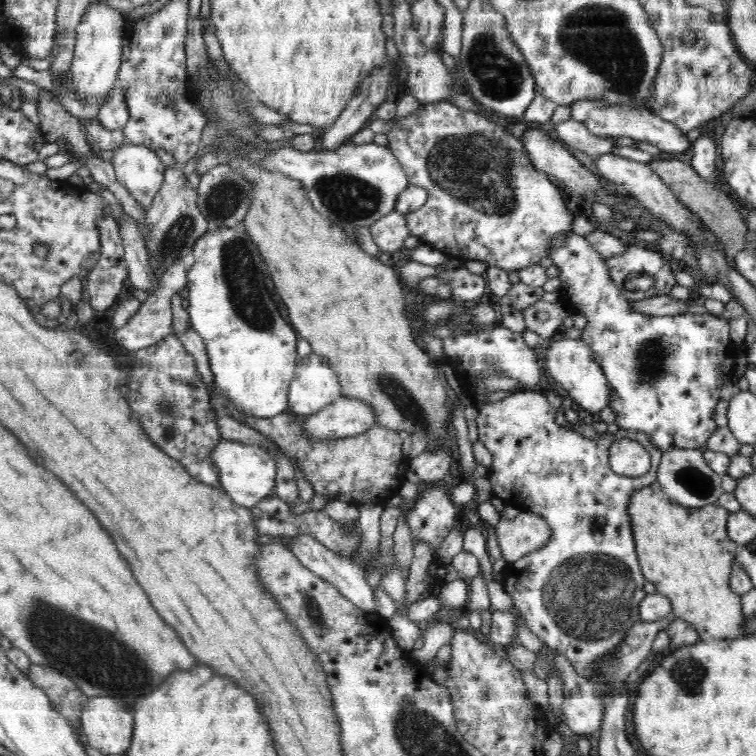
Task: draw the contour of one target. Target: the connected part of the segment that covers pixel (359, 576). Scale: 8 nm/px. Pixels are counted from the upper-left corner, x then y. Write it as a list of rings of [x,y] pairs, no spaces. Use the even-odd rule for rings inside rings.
[[[308,533],[289,537],[288,542],[289,549],[304,567],[310,569],[312,573],[316,573],[320,578],[332,583],[344,597],[351,600],[358,608],[364,611],[376,610],[372,587],[368,584],[365,569],[358,562],[354,562],[348,557],[338,556]]]

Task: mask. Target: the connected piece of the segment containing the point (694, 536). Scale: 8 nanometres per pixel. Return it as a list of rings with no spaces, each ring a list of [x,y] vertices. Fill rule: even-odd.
[[[658,481],[643,486],[632,493],[628,503],[635,549],[645,580],[652,582],[656,593],[660,593],[672,603],[671,618],[682,619],[698,631],[698,640],[731,639],[740,640],[743,632],[743,612],[741,597],[729,587],[729,576],[733,558],[741,545],[728,536],[727,521],[730,514],[718,503],[704,508],[683,507],[661,489]]]

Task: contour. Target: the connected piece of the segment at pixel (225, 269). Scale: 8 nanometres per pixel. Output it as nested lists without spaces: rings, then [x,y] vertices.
[[[216,228],[216,230],[208,230],[206,234],[202,234],[202,236],[196,240],[196,244],[192,246],[192,252],[190,254],[194,255],[195,262],[187,272],[186,288],[189,290],[189,308],[187,310],[190,315],[191,327],[198,332],[205,342],[210,368],[215,377],[215,385],[218,386],[223,393],[226,393],[230,403],[232,403],[238,411],[242,412],[242,414],[254,415],[258,418],[265,419],[289,412],[289,389],[291,381],[295,376],[296,365],[300,359],[297,353],[298,332],[282,318],[276,307],[276,303],[283,300],[277,293],[272,275],[268,272],[268,265],[261,257],[257,245],[251,241],[246,231],[238,232],[238,230],[233,228]]]

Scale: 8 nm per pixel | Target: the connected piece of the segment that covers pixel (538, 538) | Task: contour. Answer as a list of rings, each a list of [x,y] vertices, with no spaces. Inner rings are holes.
[[[524,510],[516,518],[500,517],[495,533],[507,563],[520,560],[551,539],[551,528],[544,518]]]

